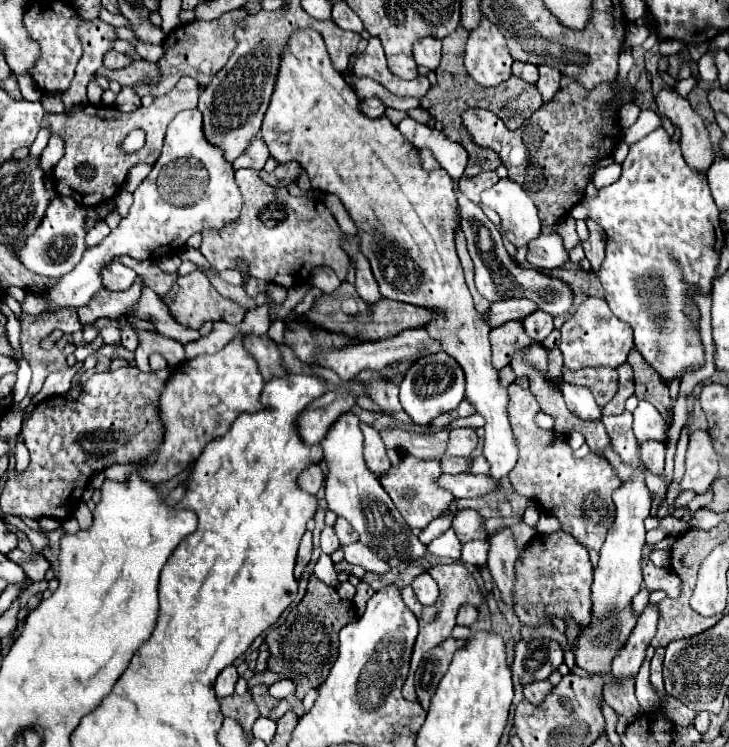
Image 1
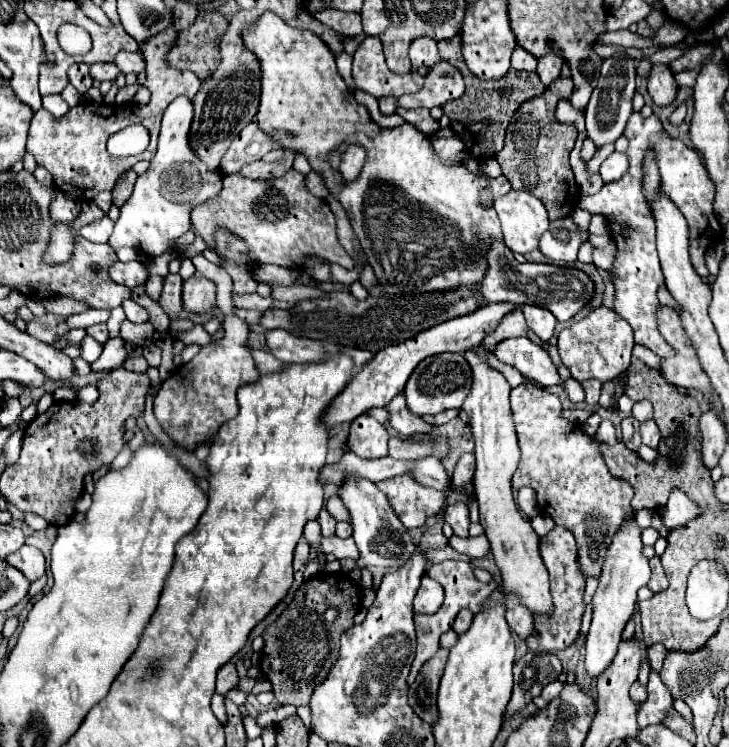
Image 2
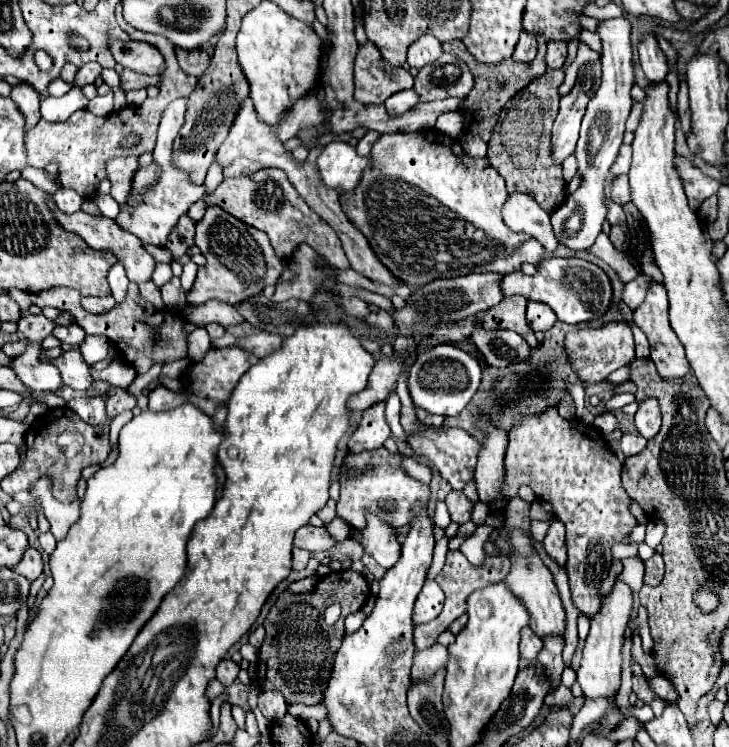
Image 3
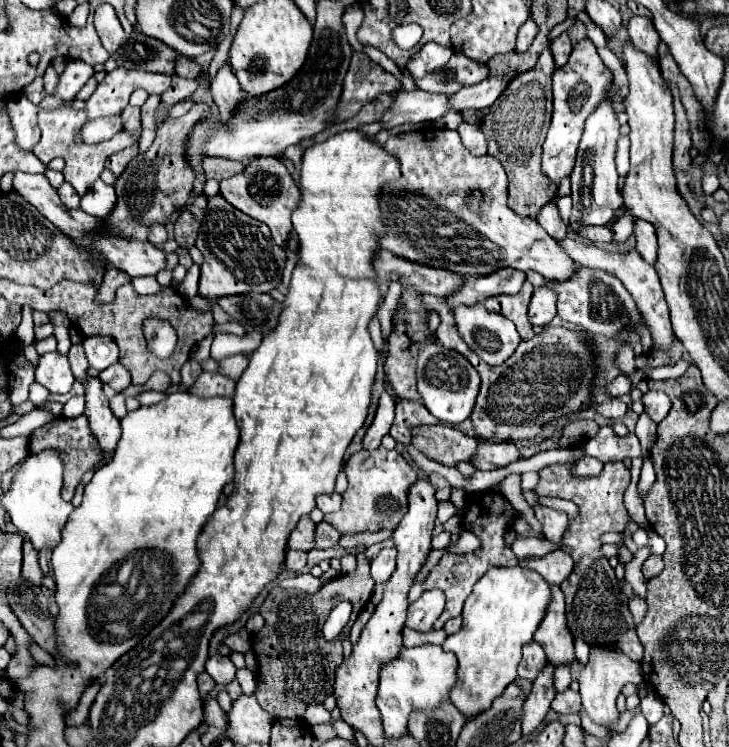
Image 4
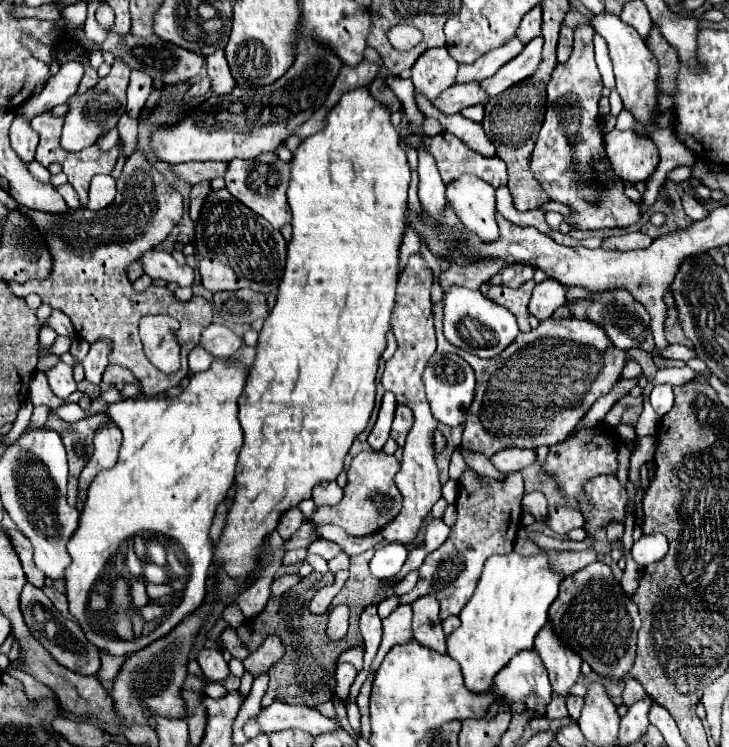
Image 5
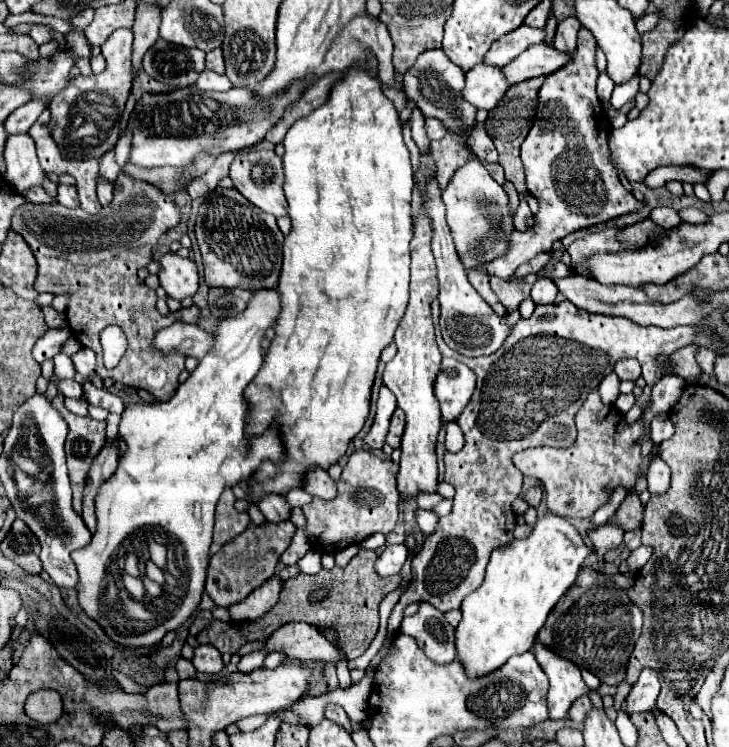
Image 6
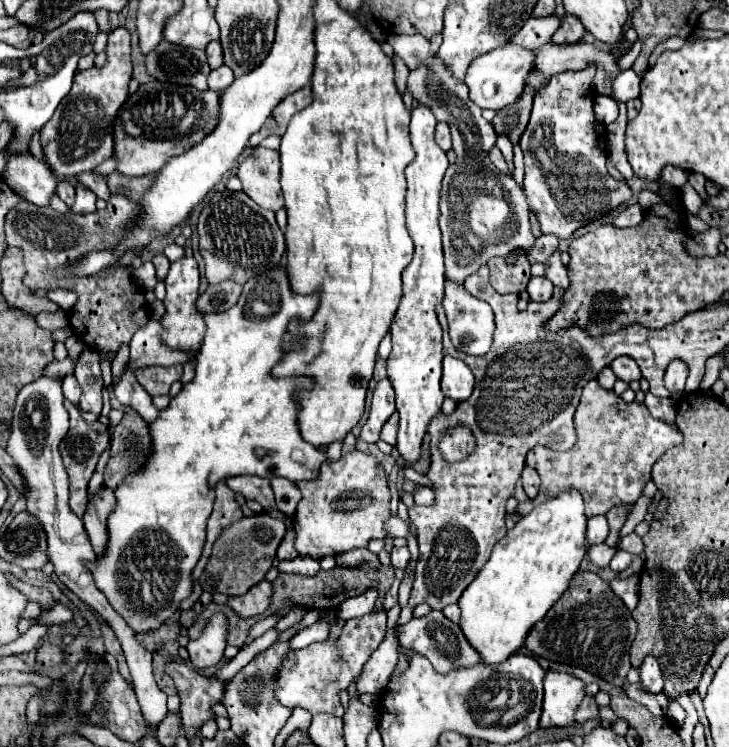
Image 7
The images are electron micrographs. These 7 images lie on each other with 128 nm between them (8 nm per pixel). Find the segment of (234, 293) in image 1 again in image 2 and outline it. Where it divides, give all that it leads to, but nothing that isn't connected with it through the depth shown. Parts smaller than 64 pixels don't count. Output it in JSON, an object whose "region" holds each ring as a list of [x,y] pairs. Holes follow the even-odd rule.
{"region":[[[256,292],[254,294],[234,294],[232,302],[236,308],[254,308],[254,310],[268,310],[272,306],[272,298],[262,298]]]}

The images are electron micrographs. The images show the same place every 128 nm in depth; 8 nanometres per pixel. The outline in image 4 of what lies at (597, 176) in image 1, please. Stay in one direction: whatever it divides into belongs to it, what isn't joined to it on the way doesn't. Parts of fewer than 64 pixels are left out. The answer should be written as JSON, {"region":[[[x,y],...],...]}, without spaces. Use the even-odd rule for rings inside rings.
{"region":[[[621,135],[618,140],[618,150],[616,150],[616,168],[620,176],[626,176],[630,169],[630,139]]]}

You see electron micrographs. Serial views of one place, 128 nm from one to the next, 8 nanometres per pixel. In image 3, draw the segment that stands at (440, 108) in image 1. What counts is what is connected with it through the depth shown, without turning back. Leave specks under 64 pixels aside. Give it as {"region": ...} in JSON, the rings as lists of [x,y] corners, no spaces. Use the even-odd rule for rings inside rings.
{"region":[[[538,36],[538,56],[536,60],[532,60],[532,64],[516,64],[512,58],[500,62],[500,64],[492,64],[492,66],[480,66],[476,64],[474,56],[464,48],[462,40],[448,40],[448,42],[442,42],[442,48],[444,52],[450,52],[454,56],[458,56],[460,60],[466,62],[466,66],[470,68],[470,72],[474,74],[474,88],[472,88],[472,94],[468,98],[464,98],[464,102],[460,104],[458,112],[462,114],[464,118],[464,130],[468,134],[480,134],[480,138],[484,142],[490,140],[492,136],[492,130],[498,122],[498,116],[502,112],[502,108],[506,106],[506,102],[516,94],[520,92],[522,88],[526,88],[532,80],[540,78],[544,72],[546,72],[546,64],[544,64],[544,50],[546,50],[546,40],[544,36]]]}

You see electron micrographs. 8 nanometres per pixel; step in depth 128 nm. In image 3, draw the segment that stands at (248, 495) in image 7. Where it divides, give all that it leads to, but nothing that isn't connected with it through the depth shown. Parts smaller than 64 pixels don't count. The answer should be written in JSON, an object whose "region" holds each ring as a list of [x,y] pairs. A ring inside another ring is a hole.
{"region":[[[310,524],[302,526],[298,532],[296,532],[296,538],[294,538],[294,546],[298,548],[304,548],[308,552],[322,552],[322,550],[330,550],[334,548],[338,542],[328,534],[328,530],[322,526],[322,528],[314,528]]]}

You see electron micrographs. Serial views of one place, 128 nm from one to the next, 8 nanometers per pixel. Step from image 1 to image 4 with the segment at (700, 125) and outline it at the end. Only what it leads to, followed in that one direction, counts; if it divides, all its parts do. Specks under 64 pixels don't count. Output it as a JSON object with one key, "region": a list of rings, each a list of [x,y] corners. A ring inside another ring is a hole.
{"region":[[[642,16],[630,18],[630,22],[628,22],[628,34],[630,34],[630,40],[632,40],[634,48],[638,48],[640,52],[644,52],[652,60],[658,60],[660,36],[658,36],[654,24],[648,18],[642,18]]]}

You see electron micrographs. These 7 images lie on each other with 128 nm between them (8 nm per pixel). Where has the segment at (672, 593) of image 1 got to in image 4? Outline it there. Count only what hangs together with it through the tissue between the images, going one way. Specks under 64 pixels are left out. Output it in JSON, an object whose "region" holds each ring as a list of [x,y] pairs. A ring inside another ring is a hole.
{"region":[[[652,554],[652,556],[650,556],[646,562],[644,562],[644,566],[642,566],[642,574],[644,574],[644,578],[646,578],[646,580],[650,580],[650,578],[658,576],[658,574],[662,572],[662,568],[664,568],[662,556]]]}

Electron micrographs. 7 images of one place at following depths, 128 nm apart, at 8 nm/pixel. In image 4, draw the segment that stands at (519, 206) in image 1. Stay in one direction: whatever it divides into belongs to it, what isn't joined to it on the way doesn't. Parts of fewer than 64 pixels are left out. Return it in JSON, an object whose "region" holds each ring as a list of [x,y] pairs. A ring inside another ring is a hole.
{"region":[[[564,238],[558,242],[560,248],[564,248],[564,252],[576,260],[578,264],[588,264],[588,266],[598,266],[598,268],[604,268],[608,272],[612,272],[614,276],[620,278],[620,282],[626,286],[626,290],[630,292],[630,296],[634,298],[636,302],[636,308],[642,316],[642,322],[644,326],[650,330],[652,334],[652,340],[654,342],[660,342],[658,348],[662,352],[670,352],[672,348],[672,342],[674,342],[674,332],[672,332],[672,326],[670,326],[670,314],[668,314],[668,306],[666,306],[666,300],[664,300],[664,292],[662,292],[662,286],[660,286],[660,278],[654,270],[654,266],[646,264],[640,254],[636,250],[632,250],[630,254],[610,254],[610,252],[604,252],[600,250],[598,246],[592,246],[592,244],[582,244],[582,242],[576,242],[576,240],[570,240],[570,238]]]}

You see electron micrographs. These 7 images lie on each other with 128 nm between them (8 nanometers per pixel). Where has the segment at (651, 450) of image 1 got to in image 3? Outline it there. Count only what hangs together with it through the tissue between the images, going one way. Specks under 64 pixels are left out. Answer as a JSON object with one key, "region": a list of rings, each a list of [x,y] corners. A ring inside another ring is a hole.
{"region":[[[654,398],[644,400],[636,412],[636,428],[640,436],[644,436],[646,440],[652,440],[660,430],[660,420],[662,416],[660,416],[660,408],[656,400]]]}

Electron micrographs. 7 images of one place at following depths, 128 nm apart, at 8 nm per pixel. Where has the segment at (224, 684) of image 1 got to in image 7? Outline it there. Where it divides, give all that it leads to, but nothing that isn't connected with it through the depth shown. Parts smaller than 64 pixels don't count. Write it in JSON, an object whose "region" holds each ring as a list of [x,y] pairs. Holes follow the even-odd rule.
{"region":[[[216,614],[202,636],[188,644],[190,662],[198,668],[212,668],[222,660],[226,648],[226,618],[222,614]]]}

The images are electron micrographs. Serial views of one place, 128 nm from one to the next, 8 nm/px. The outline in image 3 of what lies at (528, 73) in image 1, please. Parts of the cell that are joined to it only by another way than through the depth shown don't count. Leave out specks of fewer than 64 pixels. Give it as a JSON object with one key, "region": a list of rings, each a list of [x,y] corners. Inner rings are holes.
{"region":[[[522,32],[520,34],[520,40],[518,40],[518,44],[516,44],[516,50],[514,50],[514,60],[516,62],[532,62],[534,58],[536,58],[536,38],[532,36],[532,34],[528,34],[528,32]]]}

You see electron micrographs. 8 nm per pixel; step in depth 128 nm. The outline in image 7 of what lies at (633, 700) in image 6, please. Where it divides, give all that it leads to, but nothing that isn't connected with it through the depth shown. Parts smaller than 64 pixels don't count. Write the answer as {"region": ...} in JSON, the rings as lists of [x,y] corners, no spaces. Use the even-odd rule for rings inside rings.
{"region":[[[646,656],[642,666],[640,666],[640,686],[642,686],[642,690],[658,694],[658,692],[662,692],[662,684],[664,684],[664,676],[660,672],[658,660],[654,656]]]}

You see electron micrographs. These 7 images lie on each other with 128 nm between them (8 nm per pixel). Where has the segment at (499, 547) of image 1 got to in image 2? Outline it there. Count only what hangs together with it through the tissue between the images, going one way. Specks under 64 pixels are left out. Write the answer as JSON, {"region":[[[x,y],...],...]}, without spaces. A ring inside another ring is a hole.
{"region":[[[516,594],[506,596],[506,620],[510,624],[510,628],[522,638],[526,640],[532,634],[532,612],[520,602],[520,598]]]}

